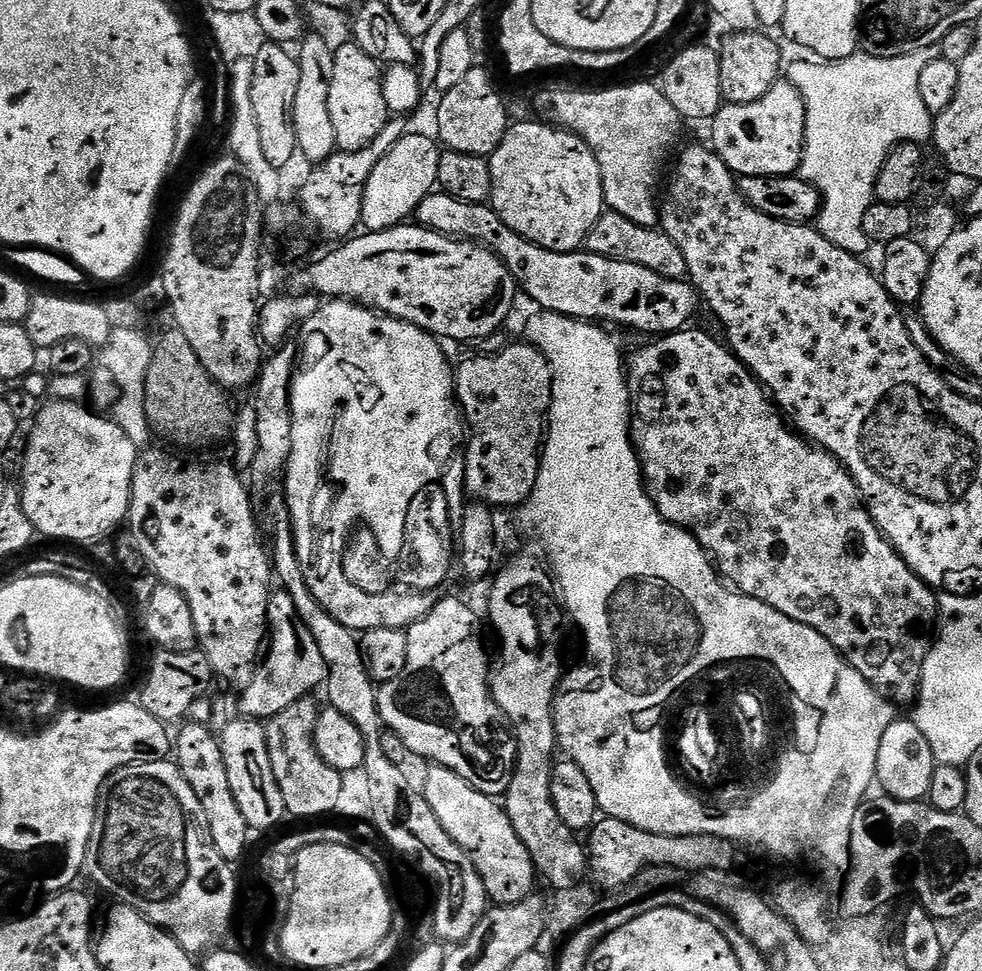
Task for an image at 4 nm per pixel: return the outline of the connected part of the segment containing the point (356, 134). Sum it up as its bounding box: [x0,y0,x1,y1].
[330,42,390,152]

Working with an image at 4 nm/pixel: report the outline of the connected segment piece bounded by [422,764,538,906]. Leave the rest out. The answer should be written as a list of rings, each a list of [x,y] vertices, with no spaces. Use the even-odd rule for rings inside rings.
[[[432,764],[424,776],[422,791],[434,818],[442,822],[442,830],[458,842],[458,846],[474,862],[482,878],[489,901],[493,905],[517,904],[533,895],[532,888],[538,881],[538,873],[522,838],[514,830],[507,811],[493,797],[474,790],[458,774],[442,766]]]

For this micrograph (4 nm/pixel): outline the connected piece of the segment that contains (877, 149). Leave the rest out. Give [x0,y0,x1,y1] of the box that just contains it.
[790,47,941,257]

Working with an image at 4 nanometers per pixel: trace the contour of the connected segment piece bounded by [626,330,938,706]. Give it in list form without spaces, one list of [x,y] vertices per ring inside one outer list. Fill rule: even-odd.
[[[681,330],[661,335],[653,339],[656,340],[653,344],[638,349],[626,360],[628,393],[632,396],[630,435],[640,458],[640,472],[644,475],[644,487],[648,490],[649,498],[664,520],[685,528],[701,544],[714,561],[721,577],[737,592],[750,598],[758,598],[758,602],[766,602],[766,606],[786,614],[786,618],[794,618],[794,622],[802,622],[818,630],[818,634],[822,634],[822,638],[826,638],[826,642],[830,642],[830,646],[834,646],[844,657],[844,661],[854,670],[858,670],[858,674],[862,674],[862,678],[869,680],[877,692],[897,706],[915,705],[920,695],[920,675],[924,669],[924,660],[928,656],[934,625],[938,620],[937,593],[932,593],[935,591],[930,585],[912,573],[910,566],[906,566],[903,558],[880,533],[878,526],[870,518],[867,507],[862,506],[860,487],[852,481],[848,469],[829,452],[789,427],[780,409],[770,399],[769,393],[731,348],[721,341],[720,345],[714,337],[707,336],[704,332],[692,331]]]

